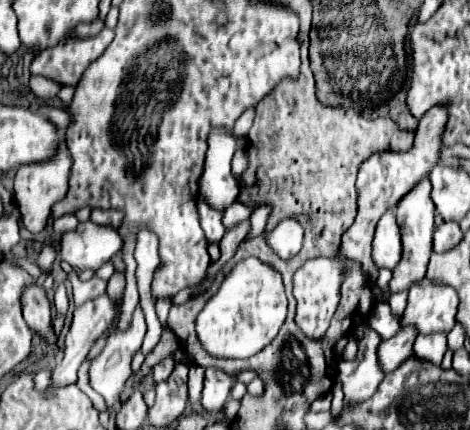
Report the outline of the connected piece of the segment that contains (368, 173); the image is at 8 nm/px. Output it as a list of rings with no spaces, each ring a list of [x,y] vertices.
[[[434,107],[430,109],[422,119],[416,129],[414,143],[410,151],[378,151],[370,155],[358,169],[358,179],[356,179],[356,191],[358,191],[358,217],[354,225],[346,231],[342,237],[342,249],[340,249],[340,259],[350,259],[362,263],[364,277],[378,277],[378,267],[370,259],[370,243],[372,235],[376,229],[378,219],[384,215],[388,207],[394,207],[420,179],[424,179],[432,167],[438,163],[438,153],[440,153],[440,133],[446,123],[446,109]]]

